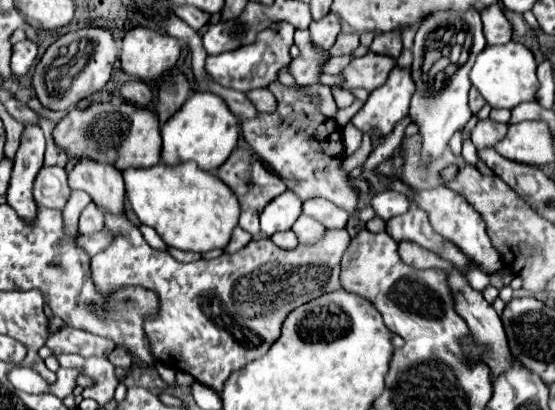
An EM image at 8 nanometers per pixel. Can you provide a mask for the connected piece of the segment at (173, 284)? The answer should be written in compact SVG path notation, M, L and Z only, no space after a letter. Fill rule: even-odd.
M106 215L106 227L116 235L116 241L102 253L92 257L92 277L102 295L110 295L118 287L142 285L152 289L160 297L158 317L144 321L144 331L150 341L152 355L176 371L190 373L202 385L220 393L228 377L266 355L272 343L280 337L280 327L290 311L308 303L324 293L340 289L340 259L350 243L346 229L330 229L324 239L316 245L298 245L292 251L276 247L270 239L252 239L244 249L234 255L224 253L216 259L200 259L194 263L180 263L164 251L152 249L136 225L132 225L124 215Z

